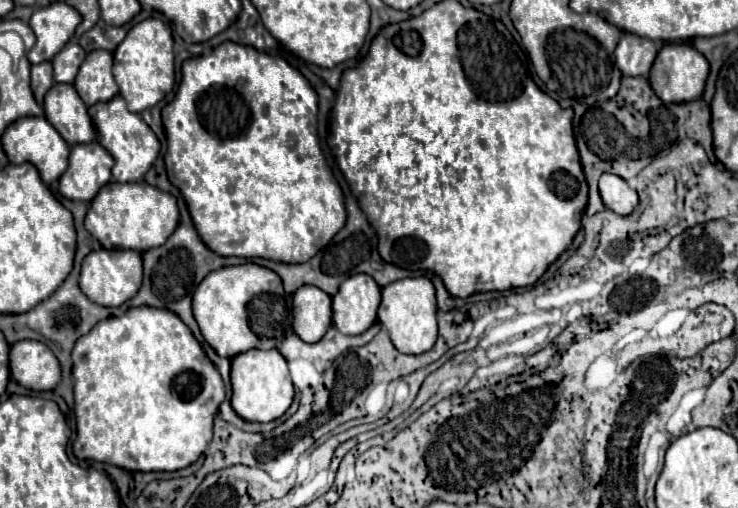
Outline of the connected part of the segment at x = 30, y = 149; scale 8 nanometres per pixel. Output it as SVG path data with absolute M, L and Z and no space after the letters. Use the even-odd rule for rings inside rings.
M29 116L29 118L19 118L13 124L7 126L5 134L1 136L1 144L5 148L5 154L11 164L23 164L31 162L37 166L41 172L41 178L45 184L51 184L53 180L61 178L61 172L67 168L67 158L69 158L69 144L61 138L61 134L45 120L45 116Z

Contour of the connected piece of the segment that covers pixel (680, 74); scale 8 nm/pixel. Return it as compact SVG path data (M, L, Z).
M665 44L659 50L657 60L651 68L649 82L663 102L689 102L697 100L703 94L707 76L709 76L709 62L701 52L697 52L689 44Z

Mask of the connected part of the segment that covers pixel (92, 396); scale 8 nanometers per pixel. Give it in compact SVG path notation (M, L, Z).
M139 306L139 308L129 308L123 316L119 318L109 318L97 322L91 332L81 336L73 348L73 382L75 382L75 418L77 418L77 438L73 442L73 454L79 460L95 460L95 462L105 462L119 466L123 470L139 470L139 472L175 472L181 468L187 468L193 464L209 446L213 438L213 418L219 410L219 404L225 400L225 384L221 380L221 374L213 366L213 362L207 358L205 350L201 344L195 340L193 332L189 332L189 326L183 324L183 320L171 312L171 310L161 310L153 306Z

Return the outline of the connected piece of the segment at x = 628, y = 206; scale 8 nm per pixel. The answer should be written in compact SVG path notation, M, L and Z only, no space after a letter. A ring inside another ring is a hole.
M603 174L599 178L599 192L605 206L621 216L631 214L639 202L637 192L629 188L629 184L621 176L615 174Z

